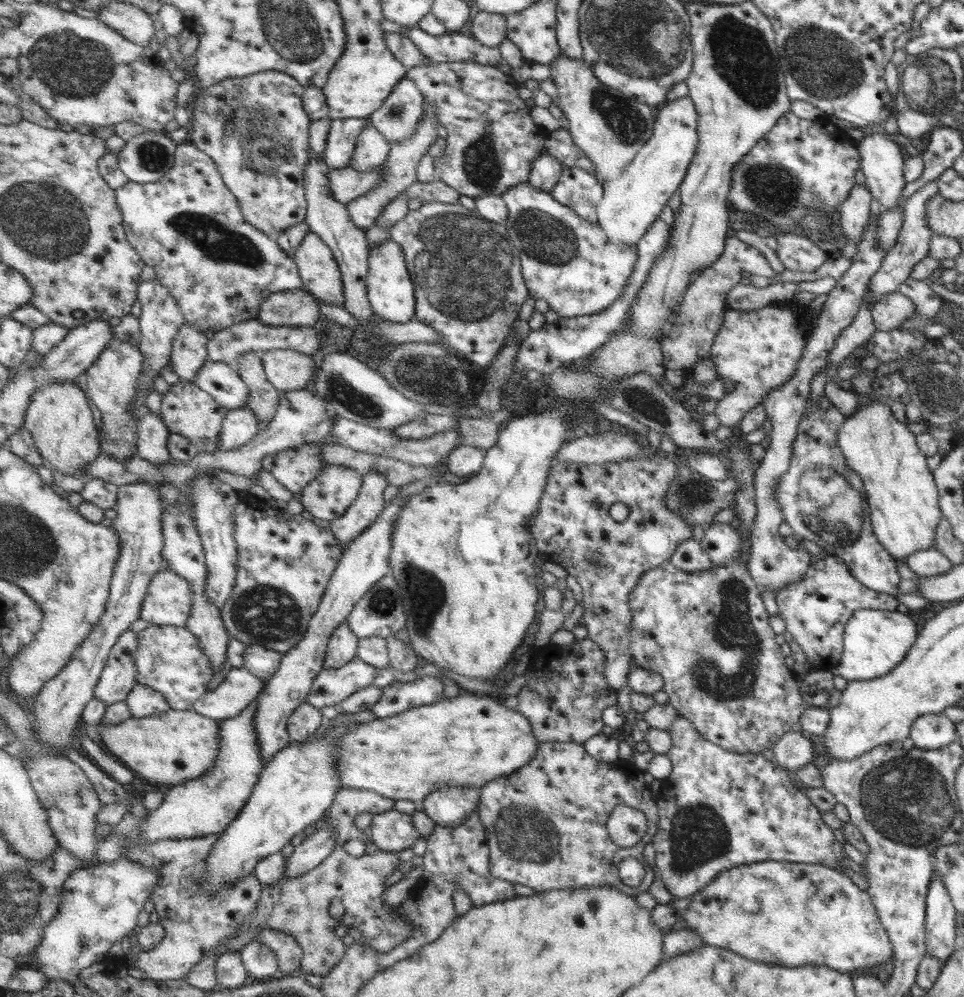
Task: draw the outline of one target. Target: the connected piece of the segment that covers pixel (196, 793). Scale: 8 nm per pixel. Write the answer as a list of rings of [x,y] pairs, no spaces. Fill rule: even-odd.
[[[256,698],[249,708],[239,714],[239,717],[220,722],[221,738],[218,746],[220,751],[215,768],[197,779],[170,786],[160,807],[148,811],[148,816],[138,830],[142,843],[221,835],[229,828],[252,796],[253,789],[260,781],[265,768],[260,739],[256,731],[258,706]]]

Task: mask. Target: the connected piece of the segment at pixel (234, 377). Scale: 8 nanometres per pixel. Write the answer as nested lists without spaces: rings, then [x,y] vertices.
[[[208,360],[194,382],[227,410],[248,406],[251,390],[234,366]]]

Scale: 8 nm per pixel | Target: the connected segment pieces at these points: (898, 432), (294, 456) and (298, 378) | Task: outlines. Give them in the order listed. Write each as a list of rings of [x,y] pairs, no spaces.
[[[886,401],[861,406],[843,419],[837,431],[836,443],[844,458],[844,464],[861,479],[872,533],[887,554],[900,563],[916,550],[933,547],[934,530],[942,517],[938,507],[938,492],[932,471],[925,465],[926,456],[916,447],[914,434],[901,423],[899,411]]]
[[[303,445],[297,448],[290,448],[265,457],[262,462],[262,468],[270,472],[283,486],[286,486],[287,490],[301,494],[302,490],[324,469],[324,463],[327,463],[324,462],[320,452],[322,452],[322,445]]]
[[[267,350],[261,352],[267,380],[283,391],[297,391],[311,386],[316,373],[311,355],[297,350]]]

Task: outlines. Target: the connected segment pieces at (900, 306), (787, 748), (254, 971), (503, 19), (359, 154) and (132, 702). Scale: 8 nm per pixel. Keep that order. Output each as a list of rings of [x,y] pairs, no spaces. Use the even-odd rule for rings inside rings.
[[[899,291],[886,294],[871,306],[870,313],[874,330],[894,330],[903,320],[914,314],[915,305]]]
[[[802,732],[783,733],[772,745],[775,763],[787,770],[797,770],[813,758],[811,741]]]
[[[253,940],[239,953],[250,972],[251,981],[266,981],[281,976],[277,953],[265,943]]]
[[[479,10],[471,20],[471,35],[477,37],[484,45],[498,47],[507,38],[507,16]]]
[[[368,122],[357,140],[356,153],[350,161],[350,167],[369,173],[388,160],[391,149],[385,136]]]
[[[139,683],[128,694],[126,703],[129,705],[132,717],[137,719],[153,714],[164,714],[170,709],[170,702],[162,692]]]

